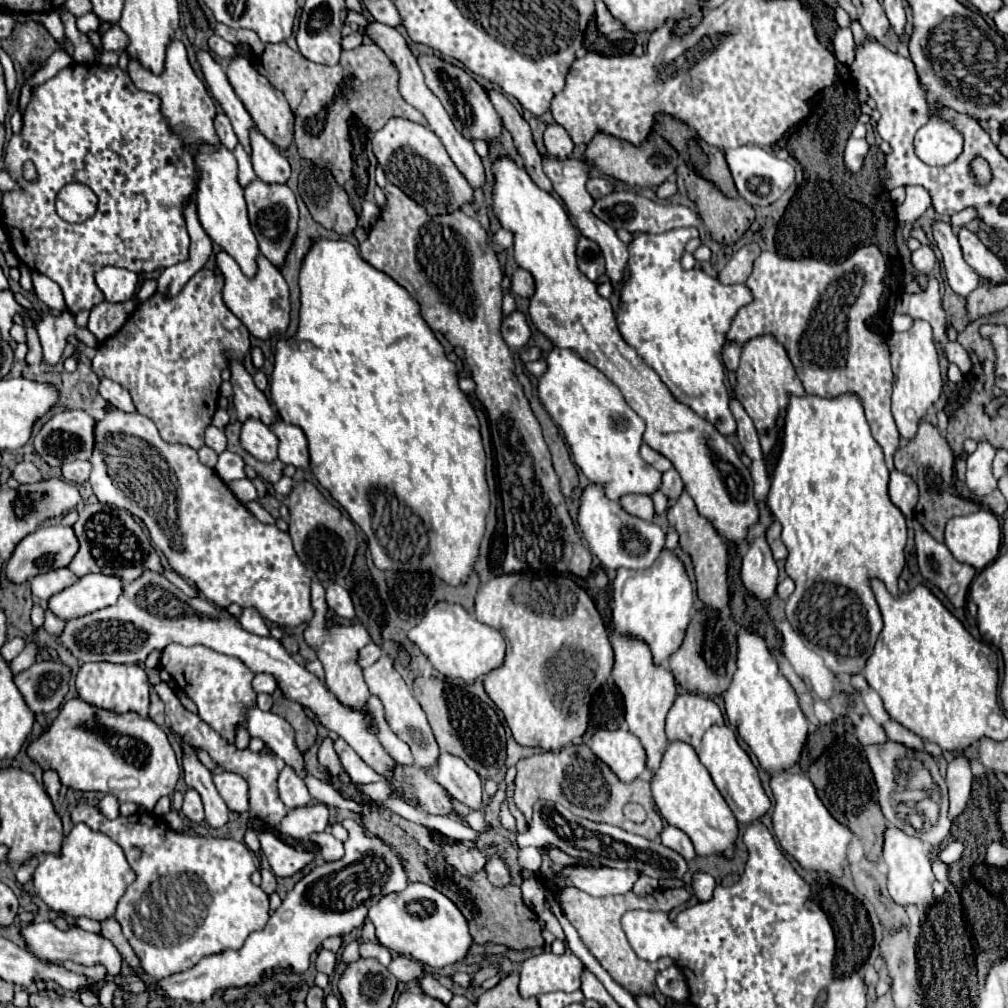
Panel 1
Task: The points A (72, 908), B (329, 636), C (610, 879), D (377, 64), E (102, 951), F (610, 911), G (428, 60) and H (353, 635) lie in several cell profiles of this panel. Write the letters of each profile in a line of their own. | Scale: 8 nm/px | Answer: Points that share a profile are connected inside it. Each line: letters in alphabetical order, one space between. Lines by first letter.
A
B H
C
D
E
F
G

